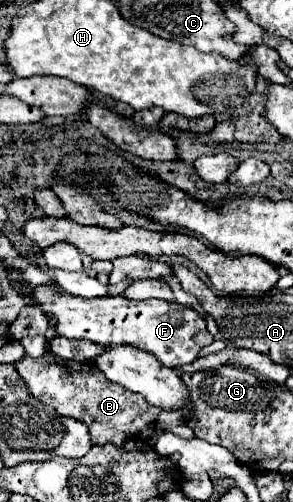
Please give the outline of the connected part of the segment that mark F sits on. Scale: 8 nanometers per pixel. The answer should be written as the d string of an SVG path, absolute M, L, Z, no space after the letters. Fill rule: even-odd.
M39 286L39 290L35 290L35 298L49 316L57 318L59 336L73 338L73 340L81 338L103 346L109 344L139 346L141 350L157 356L157 360L169 368L179 368L193 362L199 350L213 342L213 336L205 328L205 320L197 312L175 302L163 302L163 300L135 302L135 300L127 300L125 296L87 300L87 298L75 298L71 294L55 292L49 286Z

